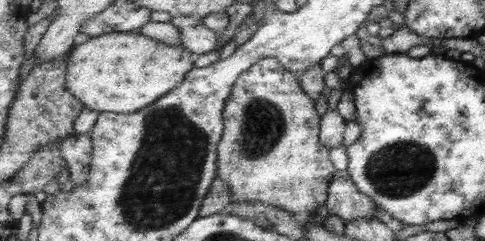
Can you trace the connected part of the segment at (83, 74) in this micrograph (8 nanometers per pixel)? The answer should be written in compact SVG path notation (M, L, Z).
M138 31L102 34L69 52L67 88L84 102L86 109L135 113L181 86L197 57L183 45L169 46Z

